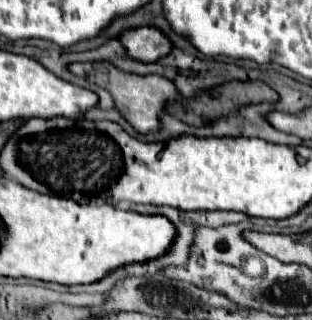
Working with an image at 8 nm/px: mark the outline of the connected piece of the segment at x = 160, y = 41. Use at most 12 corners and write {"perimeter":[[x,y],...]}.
{"perimeter":[[153,27],[125,29],[119,41],[127,57],[153,63],[171,51]]}

